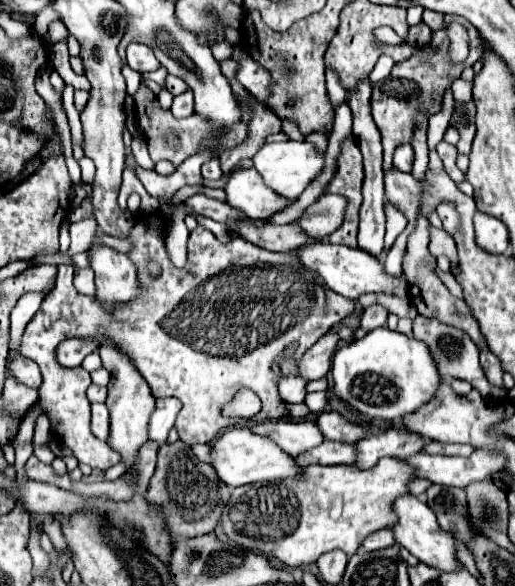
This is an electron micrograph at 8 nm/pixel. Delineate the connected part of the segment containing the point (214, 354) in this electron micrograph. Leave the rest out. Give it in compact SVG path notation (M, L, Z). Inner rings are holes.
M159 213L145 215L145 219L141 217L141 221L133 227L133 231L131 231L129 239L133 239L133 243L135 243L135 247L133 247L133 251L129 253L129 257L131 257L131 261L137 265L137 269L139 269L139 281L141 281L141 285L143 285L143 293L139 295L139 299L137 299L137 301L131 301L129 305L121 305L121 307L117 307L113 313L107 313L107 311L101 307L101 303L99 303L97 299L91 299L91 297L87 297L87 295L77 293L77 289L73 287L73 275L75 275L75 269L73 269L71 265L59 265L57 283L55 283L55 285L59 285L59 291L51 291L51 293L47 293L47 295L45 295L45 299L43 299L43 303L41 303L39 311L33 315L33 319L27 323L27 327L25 327L25 331L23 331L21 345L19 345L19 355L33 359L33 361L41 367L41 373L43 373L43 385L39 387L39 401L37 401L37 405L39 405L39 407L43 409L43 413L49 417L51 425L57 425L57 433L55 433L57 441L59 441L61 445L65 445L67 449L71 449L71 451L73 451L73 455L75 455L81 463L87 463L87 465L91 465L93 469L107 471L109 467L117 465L117 463L119 463L119 459L121 459L121 457L119 457L119 453L115 453L113 449L109 449L109 445L107 445L105 441L99 441L99 439L91 433L91 427L89 427L89 421L91 421L91 409L89 409L89 399L87 399L87 395L85 395L87 387L91 385L89 373L87 373L83 367L67 369L67 367L63 367L63 365L55 363L55 349L57 349L57 345L59 345L63 339L69 339L69 337L93 337L93 339L97 339L97 341L113 339L113 341L115 341L115 343L117 343L117 345L119 345L119 347L121 347L121 349L123 349L123 351L133 359L135 367L137 367L137 369L141 371L141 375L147 379L147 383L149 383L149 387L151 387L151 391L153 391L153 395L155 395L155 397L177 397L177 399L183 403L183 409L181 409L181 413L177 415L174 427L178 432L179 439L181 439L181 441L185 441L187 445L209 444L211 441L215 441L223 431L229 429L231 425L235 425L235 421L229 421L229 419L221 417L221 407L223 407L227 401L231 401L231 399L233 399L233 395L235 395L241 387L247 387L247 389L255 391L255 393L259 395L259 399L263 401L263 409L261 409L261 413L257 415L257 421L269 421L269 419L279 419L279 417L283 419L283 417L289 417L287 403L281 399L279 389L277 389L277 385L279 385L279 379L281 379L281 377L279 377L279 375L275 375L275 373L271 373L271 363L273 363L273 361L283 353L283 349L285 349L289 343L293 343L293 341L299 341L297 357L303 357L303 353L305 353L313 343L317 343L317 339L319 339L321 335L325 335L333 325L341 323L347 315L351 315L351 313L353 313L353 309L355 309L355 301L345 299L345 297L337 295L335 291L327 289L327 287L323 285L323 279L321 279L317 273L311 273L311 269L303 269L303 265L299 265L299 261L295 261L295 253L293 253L293 251L289 251L289 253L275 253L275 251L267 251L267 249L261 249L261 247L257 247L257 245L253 245L253 243L249 243L249 241L241 239L241 237L233 237L231 241L221 243L221 241L219 241L211 231L203 229L201 225L199 225L199 227L191 233L191 237L189 237L189 243L187 243L189 259L187 259L185 269L177 269L177 267L173 267L173 263L167 259L167 253L165 253L165 241L163 241L163 219L161 219L161 215L159 215ZM149 261L159 263L159 267L161 267L159 277L153 277L153 275L147 271L147 263L149 263Z

